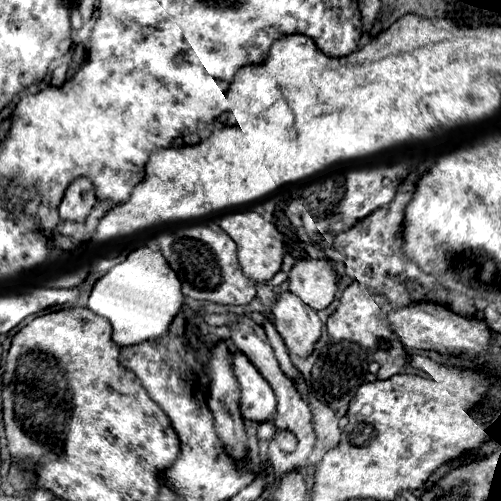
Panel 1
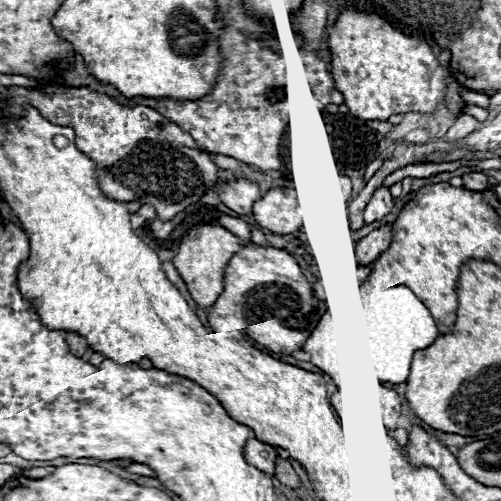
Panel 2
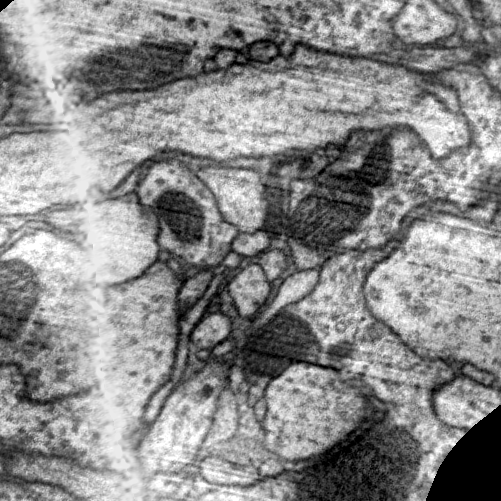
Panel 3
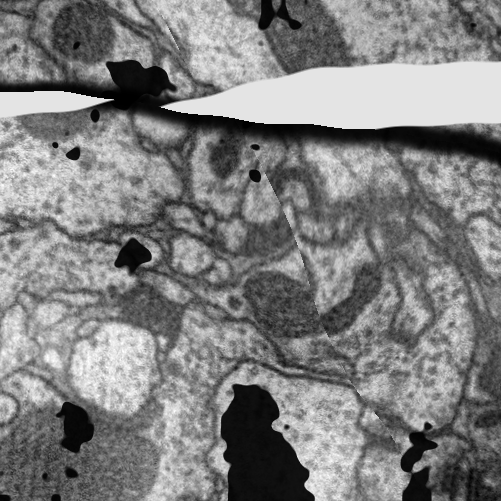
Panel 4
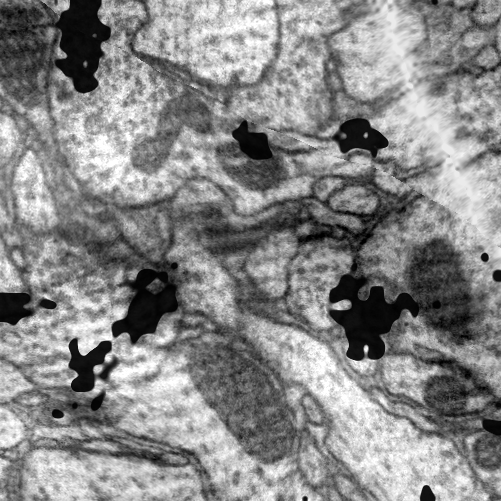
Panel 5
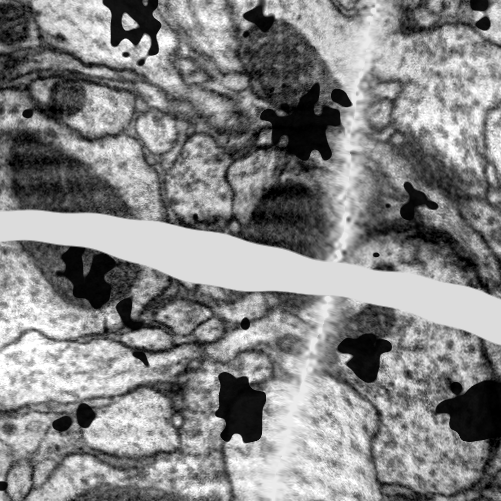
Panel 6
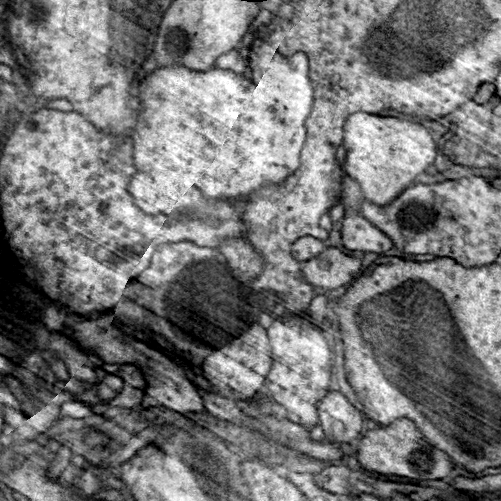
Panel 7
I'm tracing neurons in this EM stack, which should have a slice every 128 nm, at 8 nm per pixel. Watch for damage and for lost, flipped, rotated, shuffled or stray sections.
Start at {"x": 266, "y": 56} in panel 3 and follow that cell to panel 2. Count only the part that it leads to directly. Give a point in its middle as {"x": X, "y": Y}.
{"x": 77, "y": 344}

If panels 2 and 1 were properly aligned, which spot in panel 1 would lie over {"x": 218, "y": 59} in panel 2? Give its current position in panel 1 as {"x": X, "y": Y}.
{"x": 415, "y": 284}

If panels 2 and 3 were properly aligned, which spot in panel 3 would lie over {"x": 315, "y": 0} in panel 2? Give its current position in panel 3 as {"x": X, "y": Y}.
{"x": 411, "y": 403}

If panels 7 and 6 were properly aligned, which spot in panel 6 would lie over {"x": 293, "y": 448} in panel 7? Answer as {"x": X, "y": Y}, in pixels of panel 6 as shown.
{"x": 208, "y": 103}

